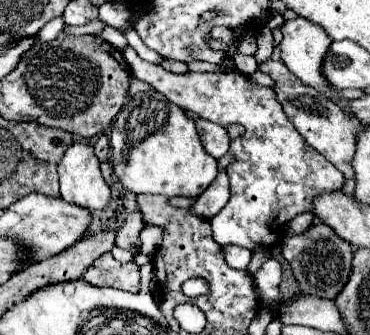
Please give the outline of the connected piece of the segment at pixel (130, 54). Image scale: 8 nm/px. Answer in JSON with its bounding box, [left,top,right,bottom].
[122,47,344,251]

